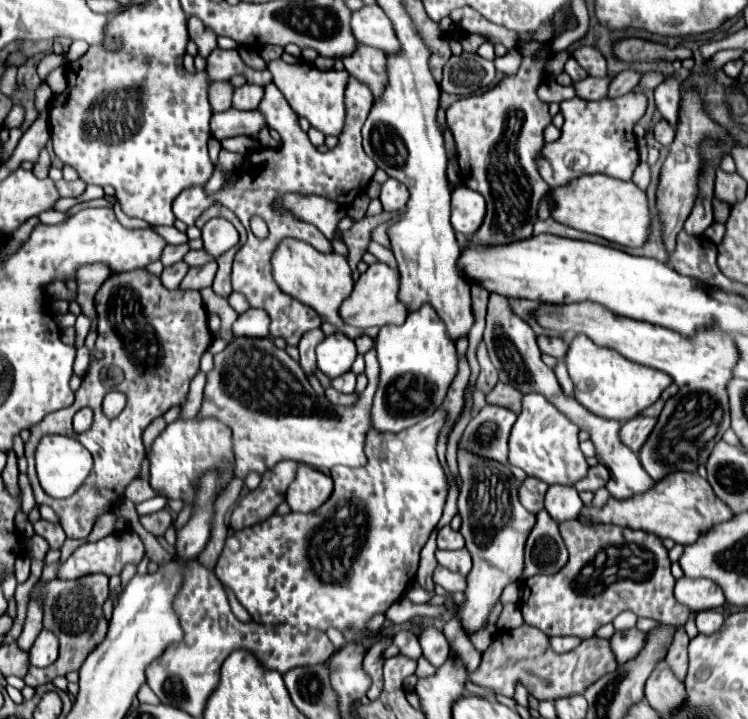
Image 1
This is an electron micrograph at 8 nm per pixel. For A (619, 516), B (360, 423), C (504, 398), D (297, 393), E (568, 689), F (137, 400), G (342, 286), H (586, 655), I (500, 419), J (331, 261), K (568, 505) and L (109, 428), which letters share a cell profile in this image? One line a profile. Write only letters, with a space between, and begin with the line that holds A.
A
B D
C
E H
F L
G J
I
K

